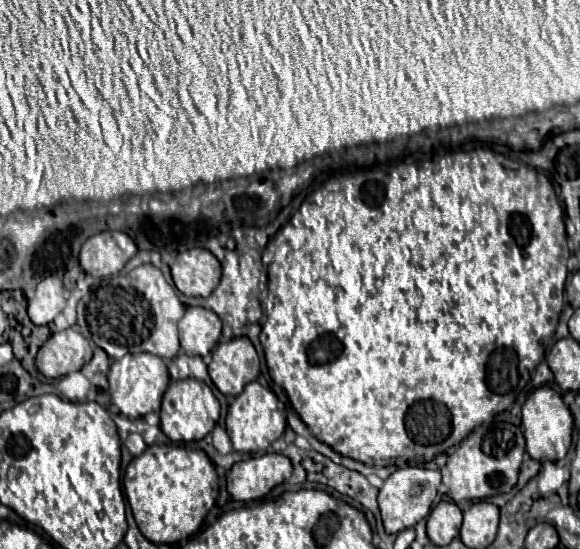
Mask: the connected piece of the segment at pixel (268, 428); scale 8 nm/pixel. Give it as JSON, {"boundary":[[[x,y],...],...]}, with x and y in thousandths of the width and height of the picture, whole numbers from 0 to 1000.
{"boundary":[[[433,696],[419,707],[419,714],[402,729],[391,750],[391,787],[402,809],[402,820],[409,823],[443,823],[443,820],[460,820],[467,805],[484,798],[495,765],[491,765],[491,747],[478,740],[478,721],[464,710],[453,707],[447,696]]]}

